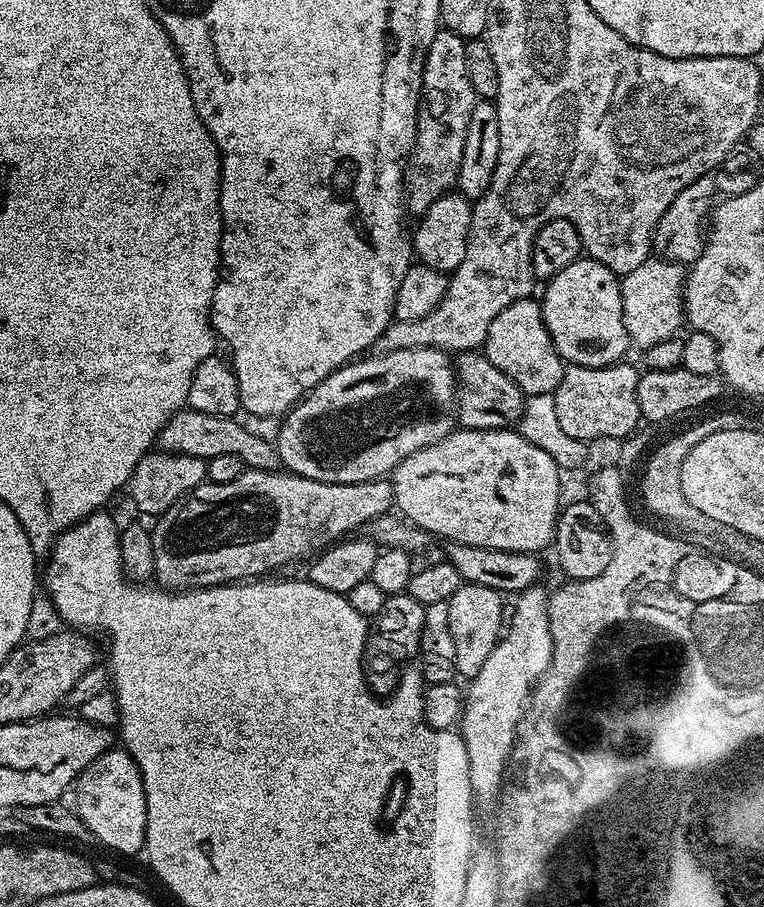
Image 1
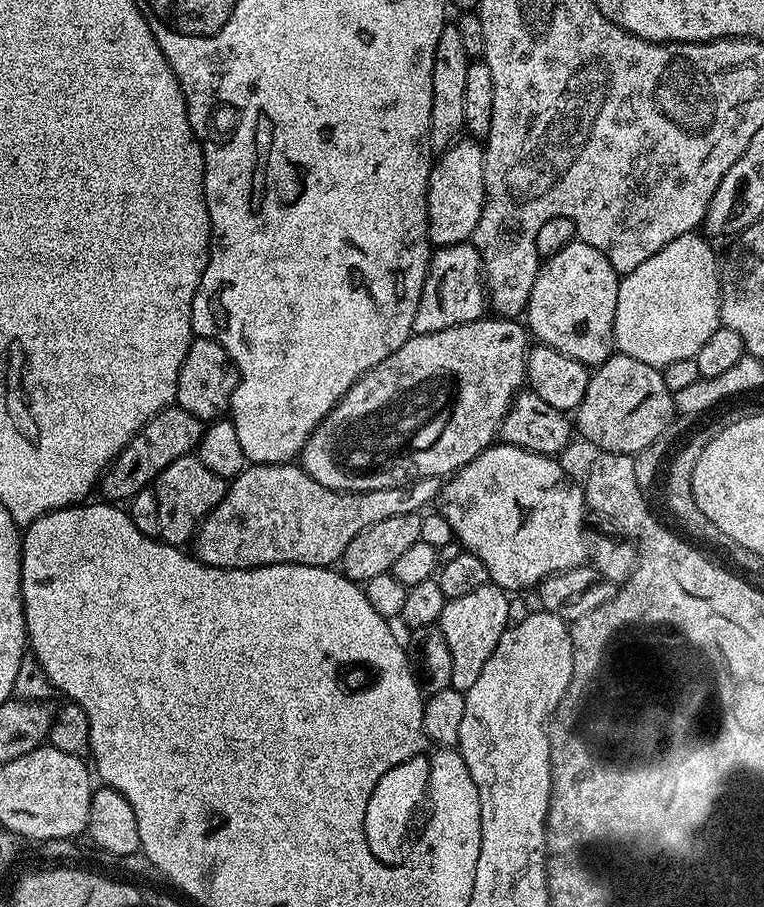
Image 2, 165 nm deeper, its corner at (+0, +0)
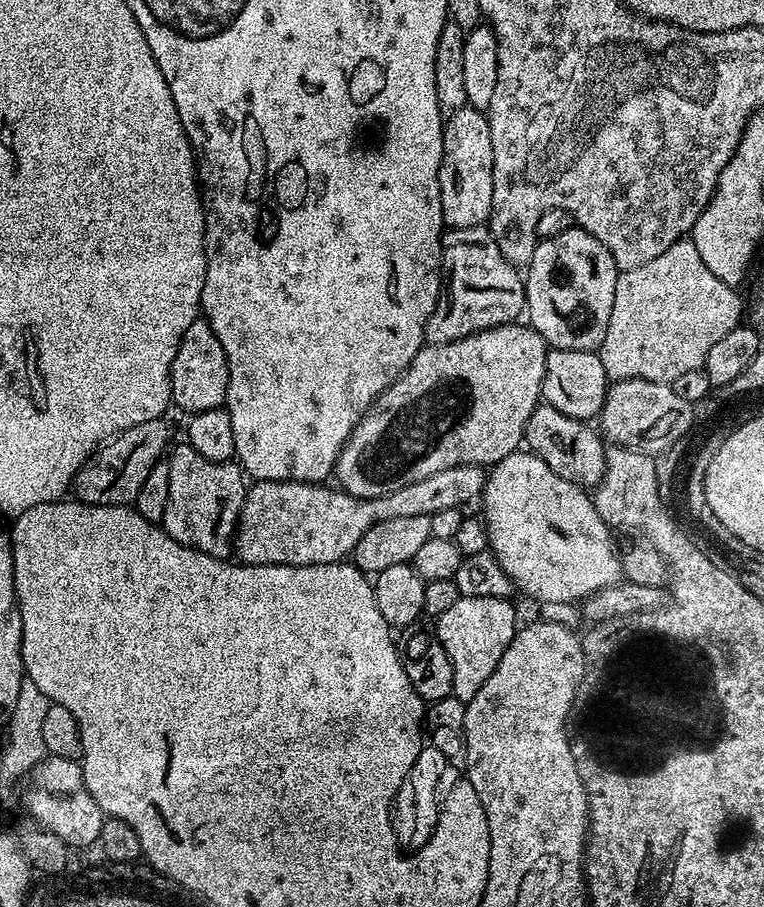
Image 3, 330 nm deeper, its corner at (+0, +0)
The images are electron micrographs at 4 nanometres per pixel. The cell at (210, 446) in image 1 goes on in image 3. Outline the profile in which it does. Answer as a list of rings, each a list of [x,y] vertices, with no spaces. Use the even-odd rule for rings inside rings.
[[[167,419],[151,420],[142,422],[139,426],[130,426],[130,430],[119,432],[113,436],[93,455],[91,460],[86,461],[78,470],[74,481],[74,496],[81,504],[122,504],[131,505],[138,498],[138,490],[142,490],[142,482],[154,470],[156,464],[161,463],[162,457],[169,451],[172,440],[172,428],[167,424]]]

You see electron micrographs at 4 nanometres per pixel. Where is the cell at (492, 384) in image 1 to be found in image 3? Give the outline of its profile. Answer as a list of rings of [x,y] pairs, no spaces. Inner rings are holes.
[[[543,402],[537,404],[534,414],[526,422],[523,443],[527,451],[533,452],[554,474],[567,480],[574,480],[584,486],[595,486],[604,477],[605,441],[598,435],[595,427],[583,420],[575,420],[562,410],[554,410],[554,406]],[[597,436],[597,437],[596,437]],[[589,484],[589,485],[588,485]]]

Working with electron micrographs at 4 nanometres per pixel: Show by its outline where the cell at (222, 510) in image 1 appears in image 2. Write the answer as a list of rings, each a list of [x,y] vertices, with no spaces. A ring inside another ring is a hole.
[[[292,462],[252,464],[232,477],[222,502],[218,502],[212,513],[200,521],[200,526],[190,541],[190,548],[196,559],[215,568],[261,568],[271,564],[305,564],[326,568],[339,561],[346,546],[350,546],[350,538],[362,534],[366,526],[374,526],[374,522],[382,522],[382,518],[390,518],[394,514],[424,510],[431,500],[433,503],[439,497],[441,487],[441,481],[437,477],[427,476],[386,490],[339,492],[322,486],[322,482],[314,482],[314,478],[310,478],[303,467]]]

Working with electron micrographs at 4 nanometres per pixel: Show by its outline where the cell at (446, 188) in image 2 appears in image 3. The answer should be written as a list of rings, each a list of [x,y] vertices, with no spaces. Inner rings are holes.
[[[463,108],[447,117],[442,138],[442,162],[438,182],[442,218],[449,229],[478,228],[488,223],[494,190],[494,150],[490,146],[490,122],[476,108]]]

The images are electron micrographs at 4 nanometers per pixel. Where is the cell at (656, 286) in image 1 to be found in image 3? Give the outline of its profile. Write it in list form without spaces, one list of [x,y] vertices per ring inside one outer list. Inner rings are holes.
[[[681,238],[674,242],[674,246],[670,246],[670,250],[666,250],[666,254],[658,254],[658,258],[646,262],[646,266],[634,266],[634,270],[626,270],[620,272],[616,278],[614,286],[614,310],[610,310],[610,326],[606,326],[606,334],[604,341],[600,344],[598,355],[602,366],[606,370],[609,381],[629,380],[630,378],[642,378],[650,382],[662,382],[663,384],[671,384],[674,378],[679,378],[683,372],[689,370],[698,370],[703,368],[706,362],[706,354],[710,354],[710,349],[718,343],[726,334],[730,334],[730,330],[741,327],[742,320],[740,315],[745,315],[746,304],[740,301],[740,296],[733,285],[722,282],[720,278],[714,278],[714,274],[710,274],[710,270],[706,267],[706,262],[702,262],[702,257],[698,255],[698,246],[694,246],[691,238]]]

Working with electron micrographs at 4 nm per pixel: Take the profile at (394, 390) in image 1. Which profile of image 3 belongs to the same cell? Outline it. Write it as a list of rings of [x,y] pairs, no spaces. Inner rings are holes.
[[[513,322],[497,328],[487,328],[449,344],[425,344],[414,358],[414,362],[410,362],[406,371],[367,408],[364,417],[356,423],[354,430],[348,436],[348,440],[340,447],[334,469],[335,483],[350,495],[358,496],[361,500],[369,500],[371,496],[385,496],[394,490],[402,490],[402,486],[410,486],[410,482],[422,482],[422,478],[430,478],[430,474],[438,474],[438,470],[450,470],[450,466],[462,466],[463,464],[491,466],[497,464],[502,458],[506,458],[521,447],[526,422],[530,418],[530,414],[534,414],[537,404],[541,403],[542,400],[544,371],[546,370],[546,358],[549,351],[549,345],[544,343],[542,334],[538,334],[524,322]]]

